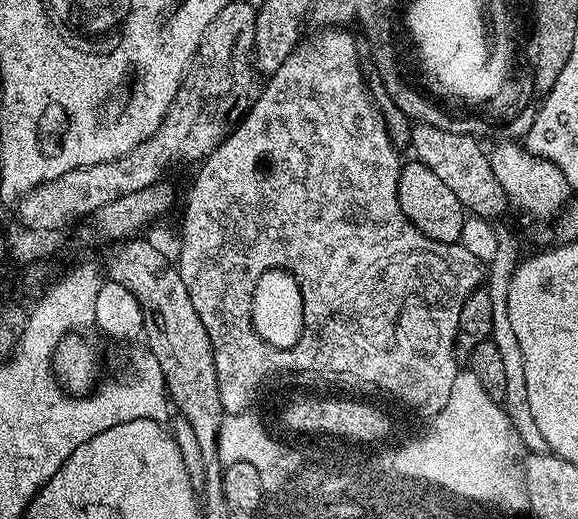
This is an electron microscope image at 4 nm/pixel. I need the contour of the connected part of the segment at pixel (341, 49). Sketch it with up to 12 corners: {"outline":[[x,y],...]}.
{"outline":[[324,28],[203,158],[177,266],[221,401],[251,297],[434,418],[485,265],[413,227],[355,37]]}

